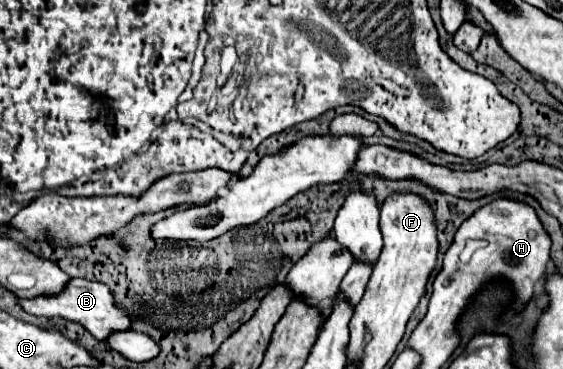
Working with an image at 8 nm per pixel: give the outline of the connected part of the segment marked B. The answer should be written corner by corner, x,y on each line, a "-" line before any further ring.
71,279
69,287
65,287
61,295
53,295
53,299
49,299
49,295
45,297
39,295
37,299
17,299
17,303
21,303
21,309
25,313
31,313
37,317
63,317
67,321
81,323
99,341
103,341
113,331
127,331
131,327
131,317
113,303
113,295
109,287
99,281

